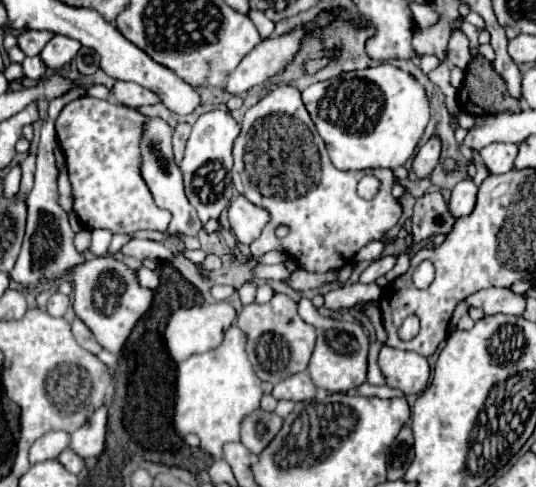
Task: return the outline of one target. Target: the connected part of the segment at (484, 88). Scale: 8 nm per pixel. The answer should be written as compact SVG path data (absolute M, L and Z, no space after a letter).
M476 54L458 90L458 106L470 116L486 116L496 112L518 112L520 100L508 98L506 82L494 72L486 58Z

